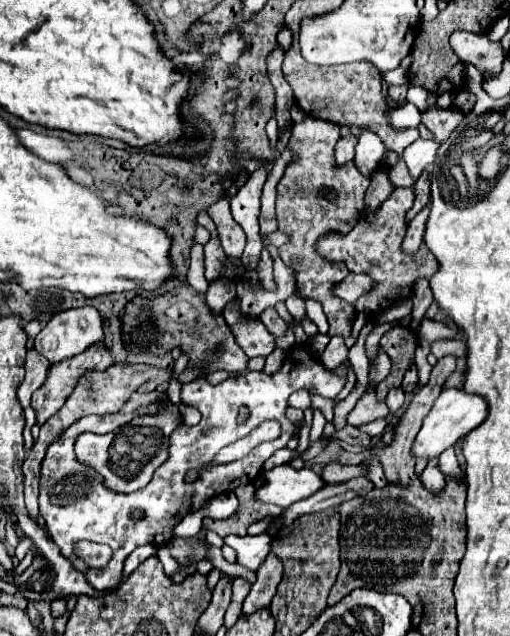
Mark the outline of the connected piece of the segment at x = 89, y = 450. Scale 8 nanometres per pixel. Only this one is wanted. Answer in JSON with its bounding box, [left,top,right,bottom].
[76,402,182,494]

